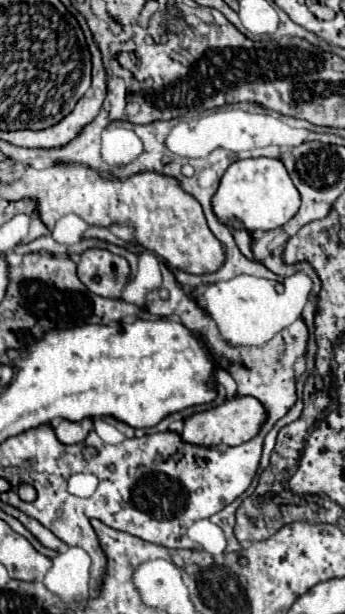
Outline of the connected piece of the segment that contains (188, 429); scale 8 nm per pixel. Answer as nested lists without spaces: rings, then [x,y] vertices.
[[[235,396],[227,402],[223,402],[217,408],[193,414],[185,420],[185,428],[181,432],[181,438],[189,444],[203,444],[203,446],[239,446],[253,436],[259,434],[261,426],[267,420],[267,412],[263,404],[253,396]]]

